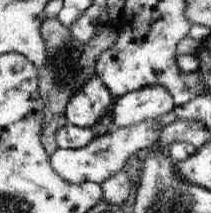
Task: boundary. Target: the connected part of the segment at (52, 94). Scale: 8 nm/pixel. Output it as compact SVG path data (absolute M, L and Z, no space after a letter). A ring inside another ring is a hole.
M47 17L40 25L40 34L42 34L47 52L45 65L38 68L38 92L45 106L45 109L43 109L45 119L41 129L41 141L51 157L58 149L57 133L68 123L68 119L65 117L65 109L68 107L69 101L96 73L97 59L102 52L117 43L119 30L119 23L110 23L102 30L100 35L91 39L88 43L82 43L73 38L69 28L64 27L64 24L58 21L57 17Z

